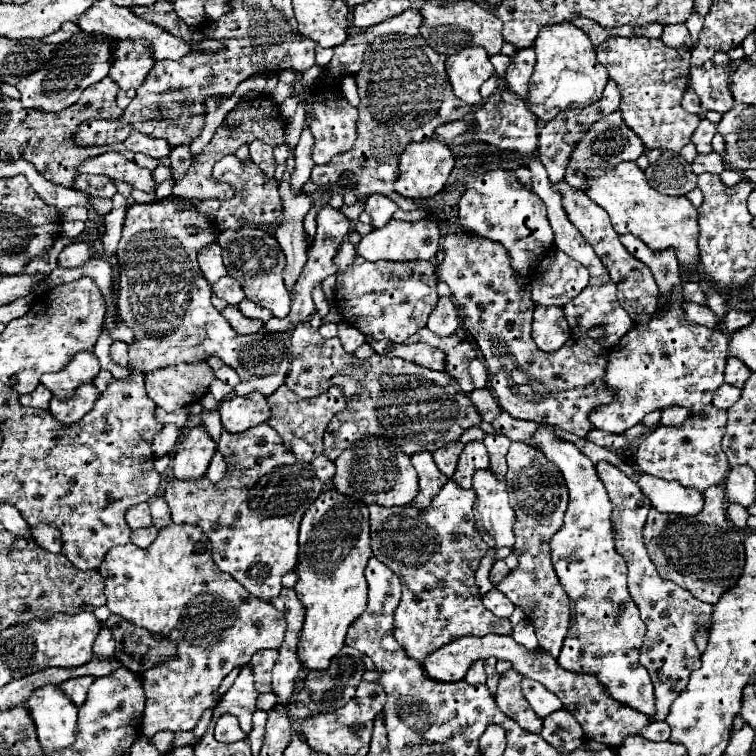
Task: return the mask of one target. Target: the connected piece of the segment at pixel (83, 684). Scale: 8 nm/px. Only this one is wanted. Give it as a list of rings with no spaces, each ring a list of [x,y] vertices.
[[[76,677],[76,679],[68,679],[66,683],[62,683],[62,691],[74,701],[76,707],[80,707],[86,699],[86,691],[88,687],[94,683],[94,677]]]

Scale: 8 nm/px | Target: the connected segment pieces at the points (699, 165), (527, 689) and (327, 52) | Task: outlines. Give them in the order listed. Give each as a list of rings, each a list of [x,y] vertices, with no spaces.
[[[710,153],[710,155],[698,155],[696,161],[692,163],[692,171],[696,175],[704,173],[704,171],[710,171],[710,173],[716,173],[720,175],[724,171],[724,161],[718,153]]]
[[[532,679],[522,681],[522,691],[524,691],[528,703],[536,709],[538,717],[546,717],[548,713],[562,709],[562,701],[552,691],[546,691],[544,685],[540,685]]]
[[[319,45],[315,47],[316,51],[316,65],[325,67],[334,55],[333,48],[322,48]]]

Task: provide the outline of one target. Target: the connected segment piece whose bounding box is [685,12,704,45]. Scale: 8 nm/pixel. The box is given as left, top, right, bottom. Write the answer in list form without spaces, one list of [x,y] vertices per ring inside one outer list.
[[[693,12],[688,20],[685,22],[686,27],[689,30],[693,45],[697,43],[700,33],[702,31],[704,17],[699,13]]]

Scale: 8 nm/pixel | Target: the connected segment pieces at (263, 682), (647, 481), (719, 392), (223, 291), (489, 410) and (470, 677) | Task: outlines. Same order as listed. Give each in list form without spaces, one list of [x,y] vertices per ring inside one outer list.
[[[258,651],[252,657],[252,673],[254,673],[254,683],[258,693],[268,693],[272,691],[272,667],[276,661],[276,651]]]
[[[640,475],[638,485],[650,499],[652,507],[662,513],[698,515],[704,507],[704,495],[698,489],[686,489],[676,481],[662,481],[658,477]]]
[[[722,383],[718,389],[716,389],[716,393],[714,393],[714,399],[712,399],[712,405],[716,407],[716,409],[728,409],[728,407],[732,407],[738,399],[740,399],[740,389],[738,387],[734,387],[734,385],[728,385],[728,383]]]
[[[230,275],[222,277],[220,281],[216,281],[216,283],[212,285],[212,289],[214,289],[214,293],[216,293],[220,299],[224,299],[224,301],[230,303],[230,305],[238,305],[238,303],[244,299],[242,287],[240,287],[238,281],[234,281],[234,277],[230,277]]]
[[[474,389],[468,393],[468,397],[474,401],[478,411],[482,413],[482,419],[488,423],[492,423],[502,413],[500,405],[496,403],[496,399],[492,397],[492,393],[488,389]]]
[[[482,659],[474,661],[474,663],[472,663],[472,667],[468,669],[468,673],[466,673],[466,677],[464,677],[464,679],[466,679],[466,681],[470,681],[470,685],[480,685],[480,683],[484,683],[484,681],[486,681],[484,661],[482,661]]]

